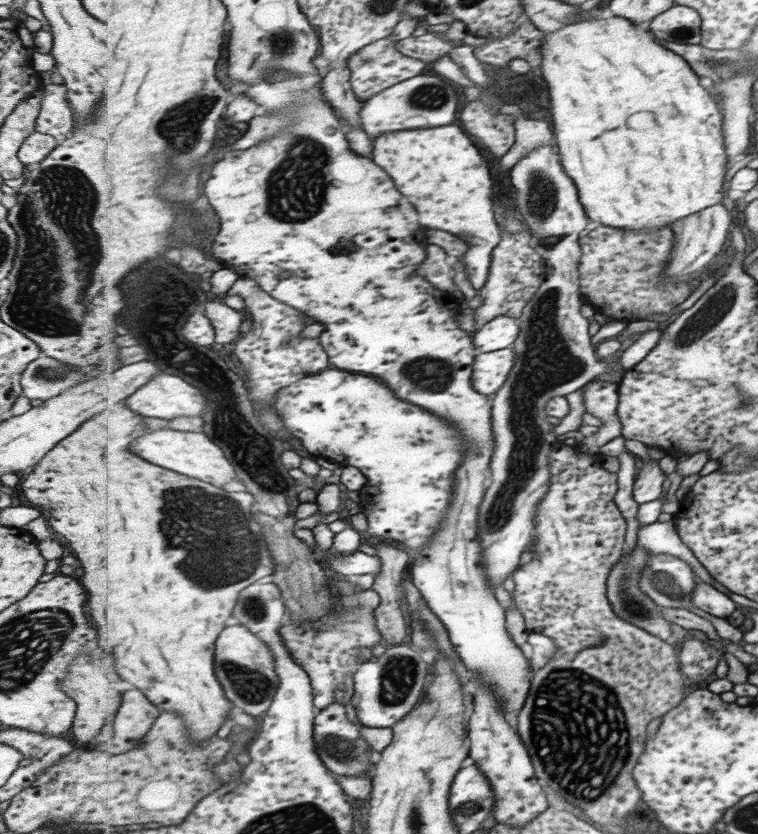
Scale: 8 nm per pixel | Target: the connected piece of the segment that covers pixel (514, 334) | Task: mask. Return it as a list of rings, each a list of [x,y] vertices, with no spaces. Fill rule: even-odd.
[[[498,316],[473,333],[474,345],[485,353],[506,349],[516,343],[520,332],[522,326],[519,319],[512,316]]]

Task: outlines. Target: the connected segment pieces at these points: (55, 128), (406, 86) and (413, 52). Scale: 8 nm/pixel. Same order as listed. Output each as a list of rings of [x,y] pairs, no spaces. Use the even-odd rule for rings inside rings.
[[[53,83],[45,85],[34,130],[52,136],[60,142],[69,136],[74,127],[71,106],[65,98],[65,85]]]
[[[439,74],[414,76],[395,84],[379,94],[375,94],[369,101],[364,102],[363,109],[359,112],[361,126],[371,140],[378,139],[381,132],[389,130],[413,130],[413,128],[435,128],[453,124],[459,114],[460,87],[448,81]]]
[[[440,33],[406,37],[397,43],[397,50],[405,56],[417,58],[431,65],[443,56],[449,56],[456,49],[456,44],[447,40]]]

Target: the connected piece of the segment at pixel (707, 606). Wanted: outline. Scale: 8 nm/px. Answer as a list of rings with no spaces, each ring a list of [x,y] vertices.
[[[697,582],[695,591],[691,592],[691,600],[695,607],[719,618],[727,618],[737,610],[737,602],[733,602],[727,594],[705,582]]]

